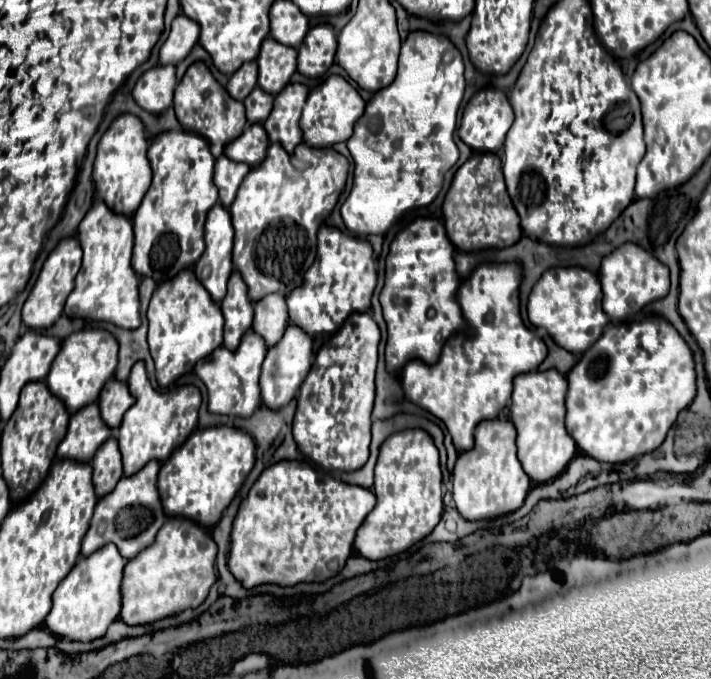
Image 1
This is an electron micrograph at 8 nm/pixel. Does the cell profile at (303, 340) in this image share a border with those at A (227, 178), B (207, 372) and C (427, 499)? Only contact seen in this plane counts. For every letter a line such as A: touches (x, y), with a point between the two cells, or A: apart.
A: apart
B: touches (259, 376)
C: apart

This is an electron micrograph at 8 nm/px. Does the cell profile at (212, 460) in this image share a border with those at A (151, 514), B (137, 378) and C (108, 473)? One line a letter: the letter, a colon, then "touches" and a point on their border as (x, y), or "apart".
A: touches (158, 492)
B: touches (178, 447)
C: apart

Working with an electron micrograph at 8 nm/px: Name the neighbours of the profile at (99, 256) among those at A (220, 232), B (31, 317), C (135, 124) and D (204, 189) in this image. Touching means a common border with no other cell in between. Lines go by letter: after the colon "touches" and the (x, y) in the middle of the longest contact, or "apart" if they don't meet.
A: apart
B: touches (77, 273)
C: touches (111, 209)
D: touches (132, 249)

